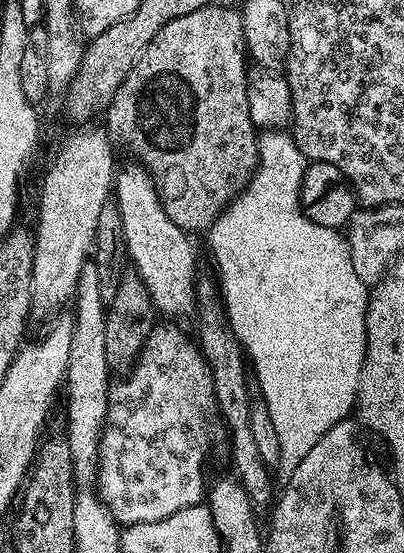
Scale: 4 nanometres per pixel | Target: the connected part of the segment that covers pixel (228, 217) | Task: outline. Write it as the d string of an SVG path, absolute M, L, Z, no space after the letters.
M264 131L259 134L258 140L258 163L256 172L248 180L248 185L232 201L232 204L221 213L219 219L212 224L212 228L207 230L208 249L212 252L212 261L216 264L215 276L218 278L219 292L222 294L224 313L228 318L229 327L236 337L243 355L250 362L250 373L258 388L258 395L266 403L266 408L270 413L271 422L275 426L275 434L278 435L278 442L281 448L281 459L279 468L285 474L294 471L302 459L306 459L307 453L314 448L314 443L330 431L338 422L345 420L353 412L356 404L356 393L360 389L360 376L364 370L364 357L368 353L368 341L370 334L366 331L366 315L368 314L368 299L370 296L369 286L358 279L358 274L354 272L354 263L350 263L350 247L347 236L339 229L322 227L314 223L307 217L300 208L300 188L304 178L304 166L306 158L302 151L292 140L291 132L288 131Z

